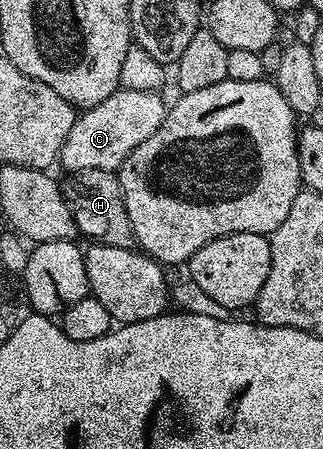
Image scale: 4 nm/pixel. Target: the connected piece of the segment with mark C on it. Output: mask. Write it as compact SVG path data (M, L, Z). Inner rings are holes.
M120 87L111 94L111 98L103 98L99 106L84 109L71 126L71 134L67 134L63 142L59 157L60 167L65 167L69 174L83 170L112 172L120 169L122 162L140 144L147 142L147 138L151 138L155 130L159 130L167 111L167 104L161 98L155 92Z

